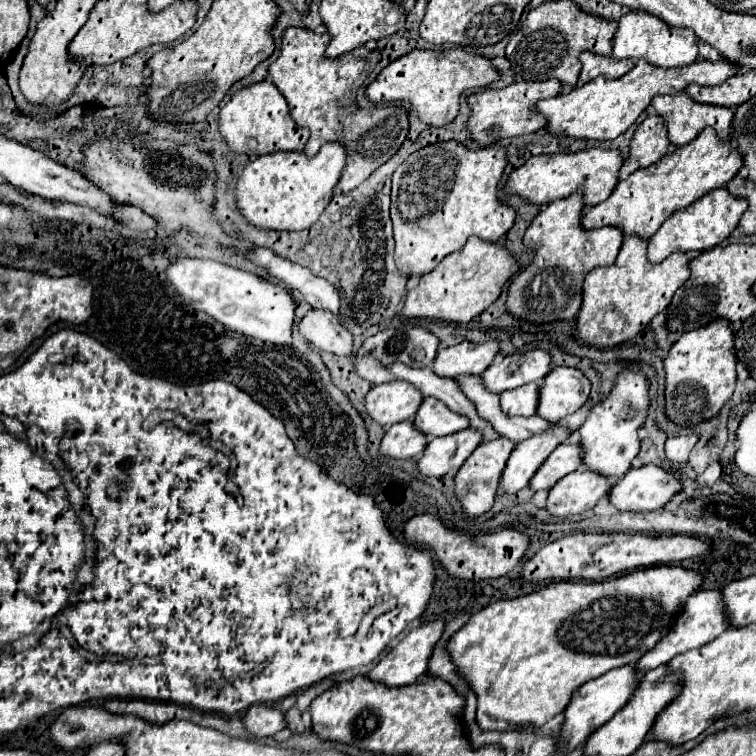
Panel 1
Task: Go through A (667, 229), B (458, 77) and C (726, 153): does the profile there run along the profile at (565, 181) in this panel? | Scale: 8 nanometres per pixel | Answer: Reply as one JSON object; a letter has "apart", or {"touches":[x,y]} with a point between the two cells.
{"A":"apart","B":"apart","C":{"touches":[607,198]}}

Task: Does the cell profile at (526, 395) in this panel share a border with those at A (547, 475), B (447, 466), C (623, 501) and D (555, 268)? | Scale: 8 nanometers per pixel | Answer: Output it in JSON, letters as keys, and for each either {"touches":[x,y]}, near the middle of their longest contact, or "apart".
{"A":"apart","B":"apart","C":"apart","D":"apart"}

